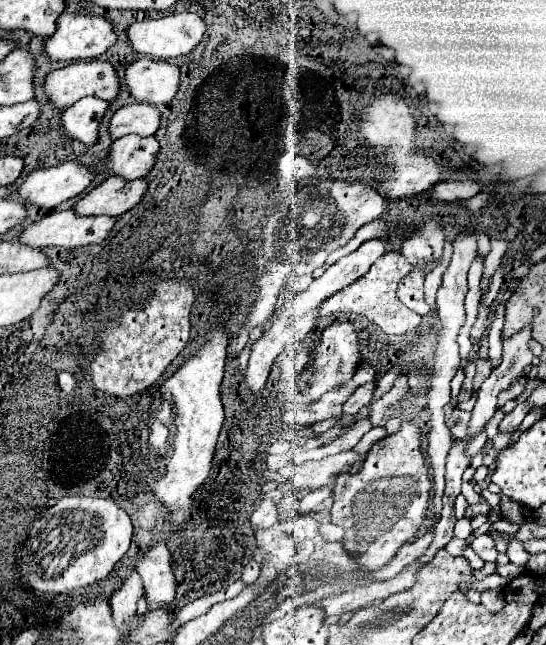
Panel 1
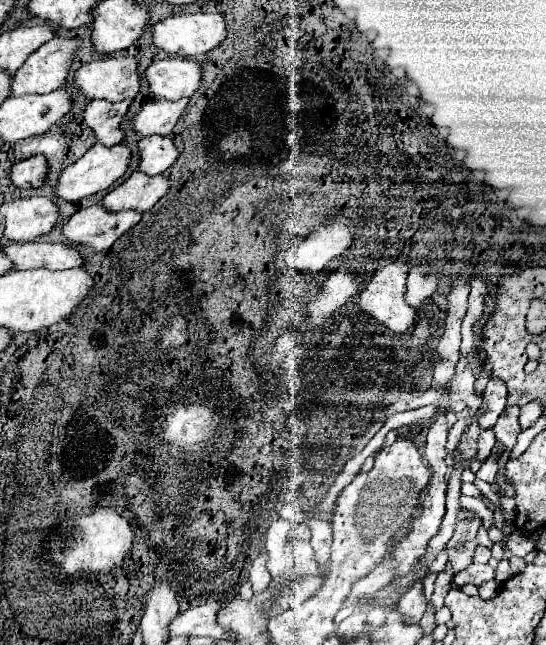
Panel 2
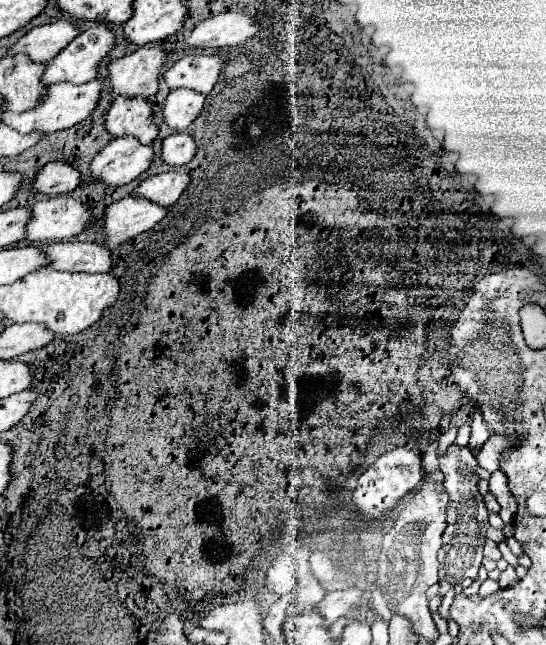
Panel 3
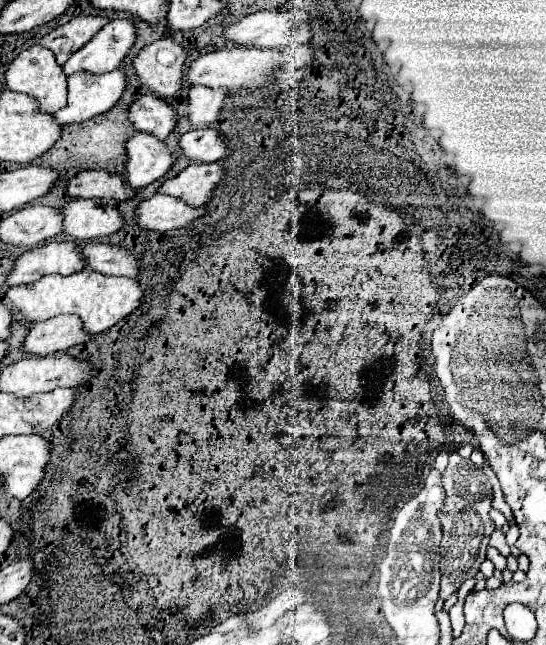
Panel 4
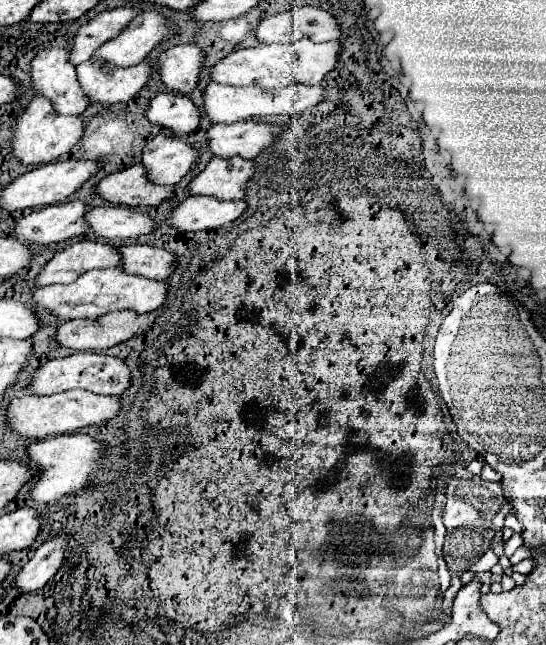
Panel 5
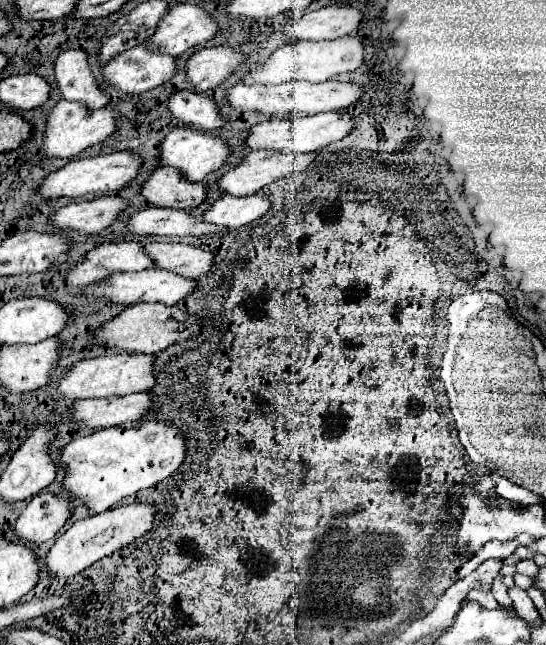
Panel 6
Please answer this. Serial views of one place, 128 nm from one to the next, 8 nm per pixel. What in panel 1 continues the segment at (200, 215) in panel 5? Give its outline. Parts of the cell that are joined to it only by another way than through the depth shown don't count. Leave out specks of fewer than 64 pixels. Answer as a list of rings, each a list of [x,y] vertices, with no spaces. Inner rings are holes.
[[[54,210],[44,220],[26,226],[20,242],[32,248],[80,248],[88,244],[100,244],[110,236],[116,220],[118,218],[112,216],[78,216],[72,210]]]

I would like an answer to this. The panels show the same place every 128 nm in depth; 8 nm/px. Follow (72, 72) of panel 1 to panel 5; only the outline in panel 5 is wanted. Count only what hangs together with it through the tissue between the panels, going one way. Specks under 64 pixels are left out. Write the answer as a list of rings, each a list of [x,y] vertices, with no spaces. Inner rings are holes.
[[[194,44],[174,46],[160,56],[162,82],[180,94],[190,94],[200,82],[200,70],[204,66],[206,52]]]

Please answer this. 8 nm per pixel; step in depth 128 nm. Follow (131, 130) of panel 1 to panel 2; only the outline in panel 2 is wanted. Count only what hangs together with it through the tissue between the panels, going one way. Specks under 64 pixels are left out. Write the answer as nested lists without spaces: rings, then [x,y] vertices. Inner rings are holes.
[[[180,98],[172,102],[170,100],[146,102],[142,110],[136,114],[132,128],[136,128],[136,132],[142,136],[150,136],[150,134],[166,136],[174,130],[186,106],[188,106],[188,98]]]

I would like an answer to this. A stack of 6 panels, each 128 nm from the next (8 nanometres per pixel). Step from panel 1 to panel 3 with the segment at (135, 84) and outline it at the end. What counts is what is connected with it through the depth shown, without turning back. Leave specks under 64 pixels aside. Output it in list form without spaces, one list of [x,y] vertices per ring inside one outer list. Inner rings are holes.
[[[190,54],[178,60],[164,76],[170,90],[174,88],[190,88],[196,92],[210,94],[214,84],[218,82],[224,64],[228,62],[226,56],[202,56]]]

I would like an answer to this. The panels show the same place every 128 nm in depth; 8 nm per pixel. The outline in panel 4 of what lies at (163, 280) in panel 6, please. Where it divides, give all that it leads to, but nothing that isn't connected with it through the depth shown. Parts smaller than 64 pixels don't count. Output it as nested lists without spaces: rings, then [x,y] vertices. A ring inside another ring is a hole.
[[[86,268],[84,272],[76,272],[72,276],[50,274],[28,286],[14,286],[6,292],[6,298],[30,322],[42,322],[42,320],[54,318],[58,314],[76,314],[82,318],[84,328],[88,332],[100,334],[100,332],[112,328],[114,324],[118,324],[120,320],[128,318],[140,306],[140,302],[144,298],[144,290],[142,290],[140,282],[134,278],[104,276],[100,272]]]

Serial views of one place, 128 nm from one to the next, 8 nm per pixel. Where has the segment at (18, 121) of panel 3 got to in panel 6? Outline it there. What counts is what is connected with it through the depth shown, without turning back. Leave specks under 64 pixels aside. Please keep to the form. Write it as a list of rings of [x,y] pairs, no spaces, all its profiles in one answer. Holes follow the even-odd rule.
[[[144,46],[126,50],[104,66],[104,78],[128,94],[152,90],[168,82],[176,72],[178,68],[174,56]]]

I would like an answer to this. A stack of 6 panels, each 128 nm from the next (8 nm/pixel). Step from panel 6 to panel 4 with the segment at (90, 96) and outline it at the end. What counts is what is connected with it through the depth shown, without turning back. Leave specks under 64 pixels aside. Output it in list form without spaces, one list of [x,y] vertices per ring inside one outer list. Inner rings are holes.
[[[38,44],[20,52],[20,56],[10,64],[10,68],[6,72],[6,86],[14,92],[24,92],[24,94],[36,98],[40,102],[40,112],[54,114],[60,108],[64,108],[64,104],[66,104],[68,84],[66,84],[64,70],[62,70],[62,66],[56,64],[56,58],[52,52]]]

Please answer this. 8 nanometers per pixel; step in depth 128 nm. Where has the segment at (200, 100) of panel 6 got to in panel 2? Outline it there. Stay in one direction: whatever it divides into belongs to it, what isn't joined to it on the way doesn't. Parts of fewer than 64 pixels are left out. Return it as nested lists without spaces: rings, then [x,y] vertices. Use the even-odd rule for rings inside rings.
[[[90,100],[84,110],[84,122],[94,130],[96,138],[106,144],[114,146],[124,140],[122,120],[130,108],[132,100],[122,102],[108,102],[108,100]]]

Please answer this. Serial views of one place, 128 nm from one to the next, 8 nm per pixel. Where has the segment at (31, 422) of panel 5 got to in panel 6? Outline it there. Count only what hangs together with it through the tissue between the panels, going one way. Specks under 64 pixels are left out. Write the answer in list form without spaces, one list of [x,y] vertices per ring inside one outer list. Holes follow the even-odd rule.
[[[150,392],[76,400],[72,408],[72,420],[88,428],[110,428],[128,422],[142,422],[150,414],[154,414]]]

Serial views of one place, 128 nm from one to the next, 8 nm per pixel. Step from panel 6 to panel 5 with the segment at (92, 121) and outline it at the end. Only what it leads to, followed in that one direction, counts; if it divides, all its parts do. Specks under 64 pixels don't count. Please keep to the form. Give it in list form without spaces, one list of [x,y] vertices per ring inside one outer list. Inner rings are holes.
[[[36,96],[24,112],[20,112],[14,128],[12,128],[12,146],[14,154],[24,164],[46,164],[62,154],[68,154],[72,146],[82,138],[84,134],[84,120],[82,116],[64,116],[52,108],[48,98]]]

